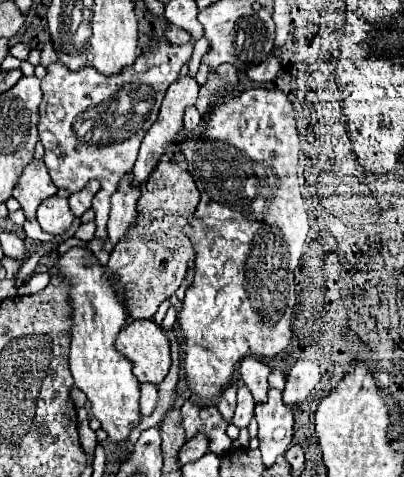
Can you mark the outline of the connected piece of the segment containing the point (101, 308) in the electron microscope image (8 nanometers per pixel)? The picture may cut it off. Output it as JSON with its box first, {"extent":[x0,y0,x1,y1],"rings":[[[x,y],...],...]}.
{"extent":[58,248,140,444],"rings":[[[70,248],[60,256],[58,274],[72,282],[72,342],[70,342],[70,372],[74,384],[86,394],[92,416],[100,420],[108,438],[118,444],[126,442],[130,432],[140,424],[140,382],[132,374],[132,364],[126,356],[114,350],[114,340],[128,324],[126,310],[116,298],[106,280],[106,270],[98,264],[88,248]]]}

